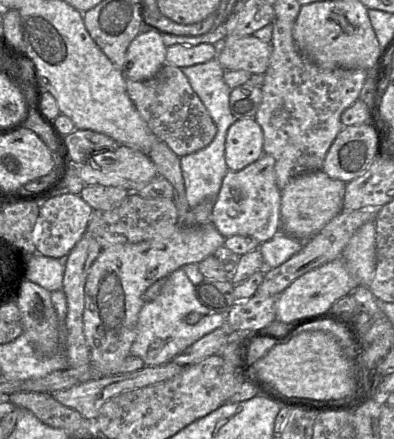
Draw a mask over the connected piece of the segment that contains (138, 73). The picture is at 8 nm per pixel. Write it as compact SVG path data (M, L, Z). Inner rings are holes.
M152 27L144 28L127 49L122 70L125 78L132 81L153 78L167 64L166 52L161 34Z

